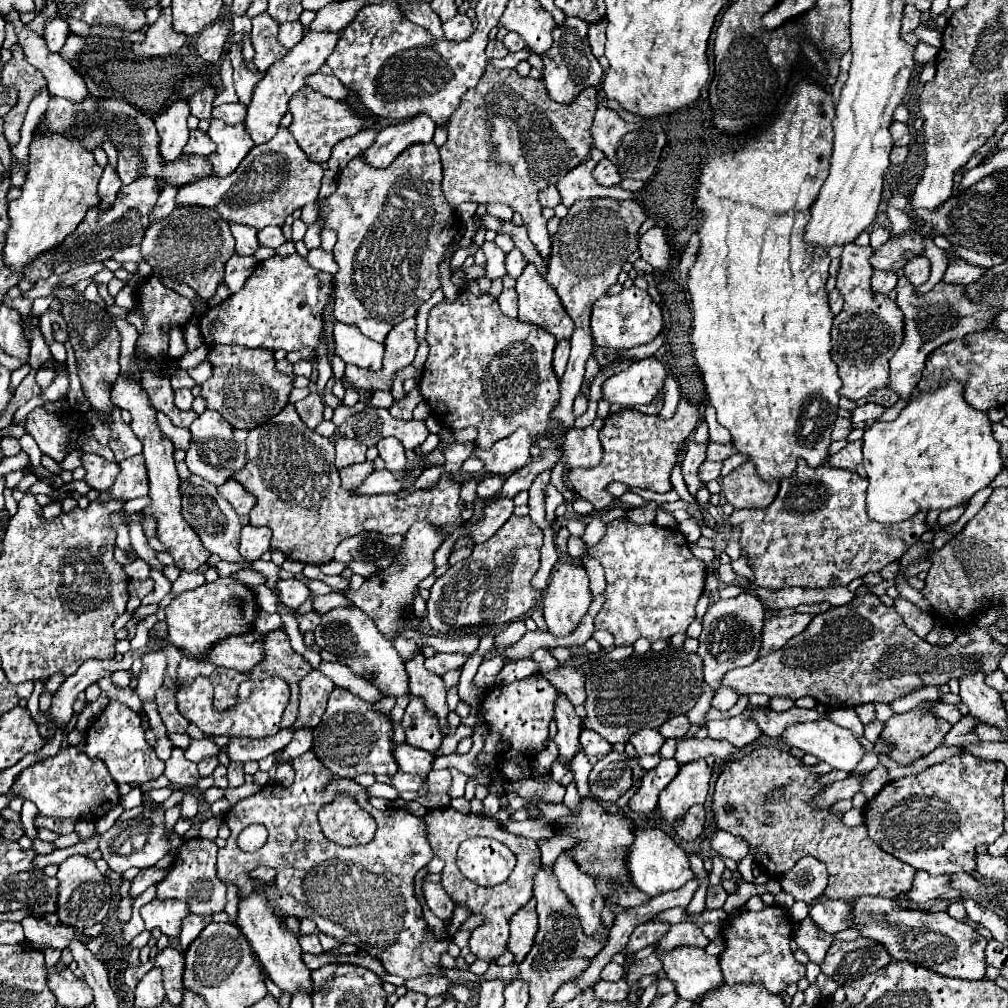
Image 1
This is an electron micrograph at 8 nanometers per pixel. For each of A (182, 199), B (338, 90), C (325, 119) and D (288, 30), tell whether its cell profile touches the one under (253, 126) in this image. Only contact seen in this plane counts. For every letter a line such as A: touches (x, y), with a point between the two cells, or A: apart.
A: touches (269, 139)
B: touches (308, 76)
C: touches (292, 97)
D: touches (298, 42)

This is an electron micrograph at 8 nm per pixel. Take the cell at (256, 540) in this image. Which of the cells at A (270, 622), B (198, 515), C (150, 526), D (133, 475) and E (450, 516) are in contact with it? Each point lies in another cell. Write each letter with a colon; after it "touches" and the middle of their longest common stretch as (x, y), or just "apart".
A: apart
B: touches (239, 545)
C: apart
D: apart
E: touches (266, 527)

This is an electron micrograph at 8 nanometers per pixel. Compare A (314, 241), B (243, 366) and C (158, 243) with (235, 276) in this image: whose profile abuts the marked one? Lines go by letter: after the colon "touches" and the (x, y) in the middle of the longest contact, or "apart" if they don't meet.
A: apart
B: apart
C: touches (224, 265)

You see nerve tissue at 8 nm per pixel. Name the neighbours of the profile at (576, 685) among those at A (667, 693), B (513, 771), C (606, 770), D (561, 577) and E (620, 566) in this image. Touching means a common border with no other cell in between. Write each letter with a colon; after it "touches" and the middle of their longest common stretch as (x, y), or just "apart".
A: touches (584, 688)
B: touches (549, 682)
C: apart
D: apart
E: apart

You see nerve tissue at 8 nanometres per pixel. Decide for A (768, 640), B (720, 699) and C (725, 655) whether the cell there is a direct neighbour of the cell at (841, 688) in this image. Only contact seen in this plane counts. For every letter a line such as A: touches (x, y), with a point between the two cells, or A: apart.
A: touches (789, 639)
B: touches (731, 687)
C: touches (736, 668)

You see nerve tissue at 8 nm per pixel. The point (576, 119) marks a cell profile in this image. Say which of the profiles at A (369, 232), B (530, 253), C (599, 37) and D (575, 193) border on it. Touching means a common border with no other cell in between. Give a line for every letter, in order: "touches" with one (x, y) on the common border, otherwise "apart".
A: touches (441, 182)
B: touches (533, 243)
C: apart
D: touches (572, 169)

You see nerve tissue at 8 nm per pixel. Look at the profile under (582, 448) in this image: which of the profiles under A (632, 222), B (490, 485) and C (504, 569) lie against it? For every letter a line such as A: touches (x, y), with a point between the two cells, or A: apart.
A: touches (563, 442)
B: apart
C: apart

